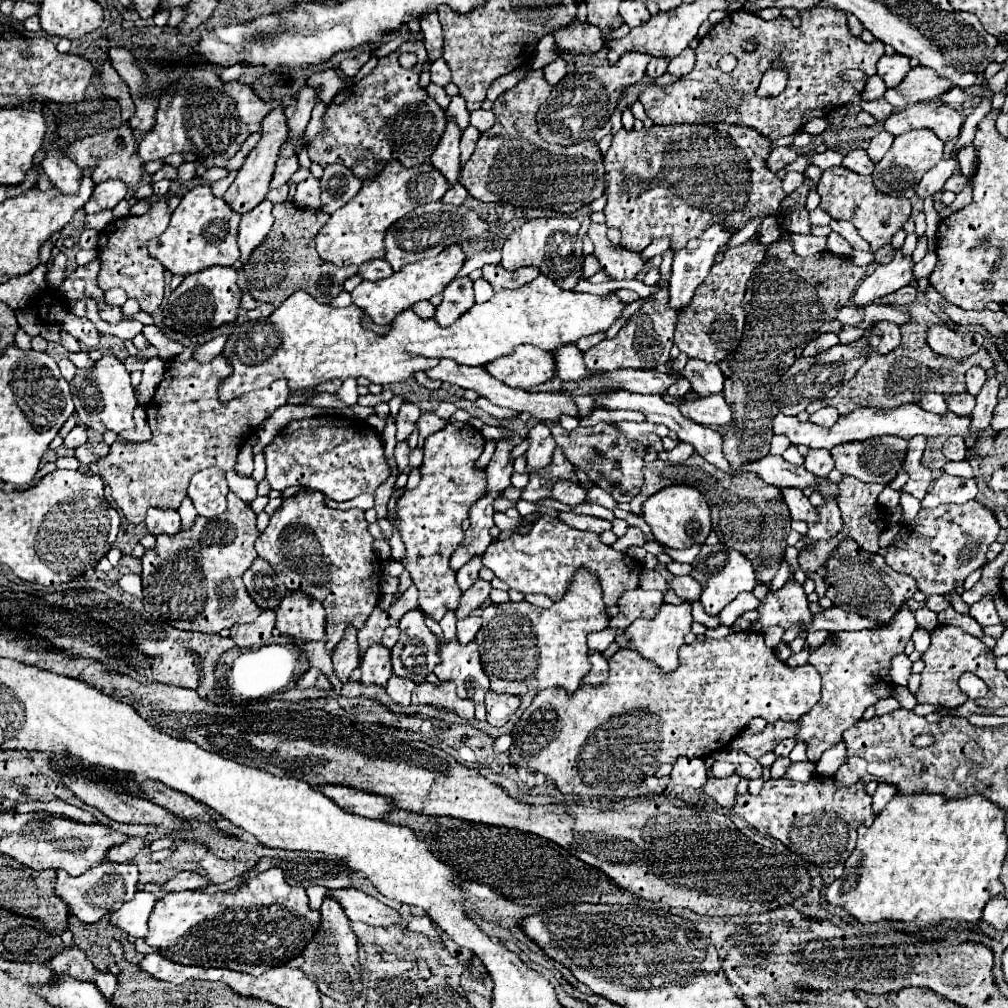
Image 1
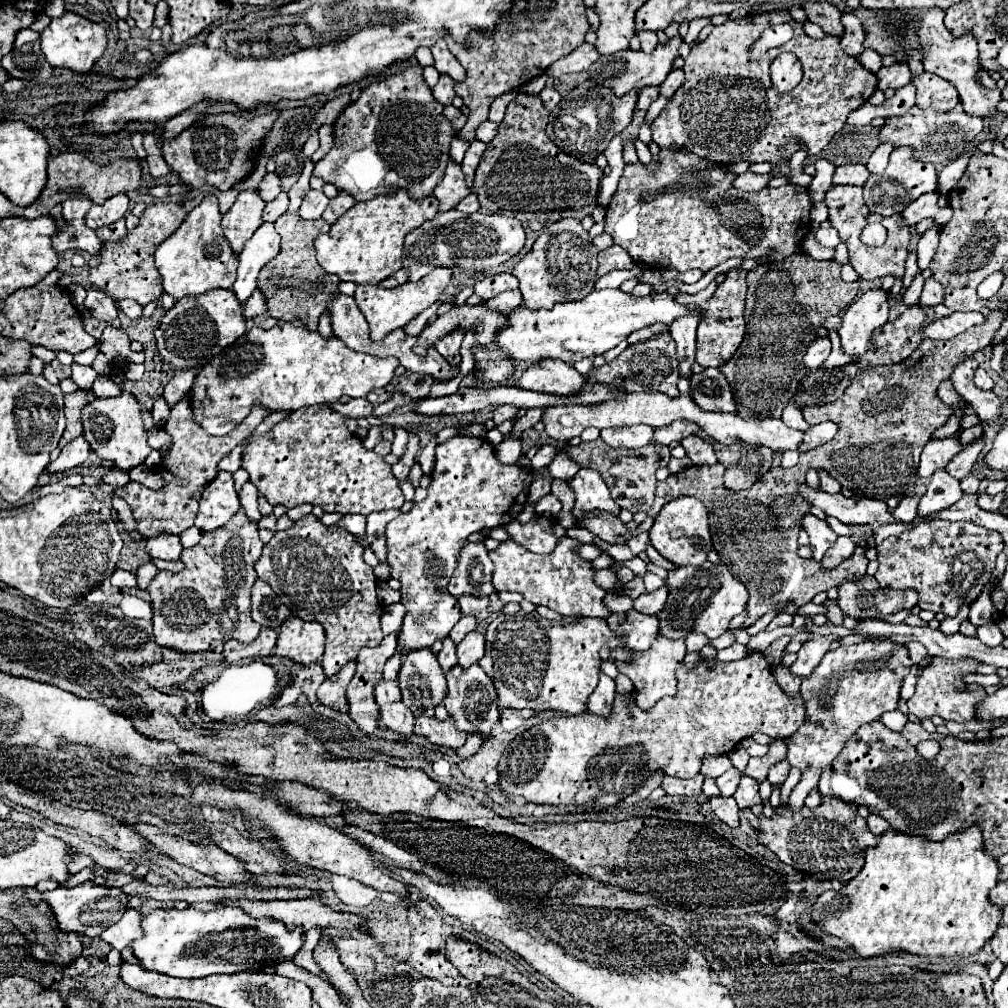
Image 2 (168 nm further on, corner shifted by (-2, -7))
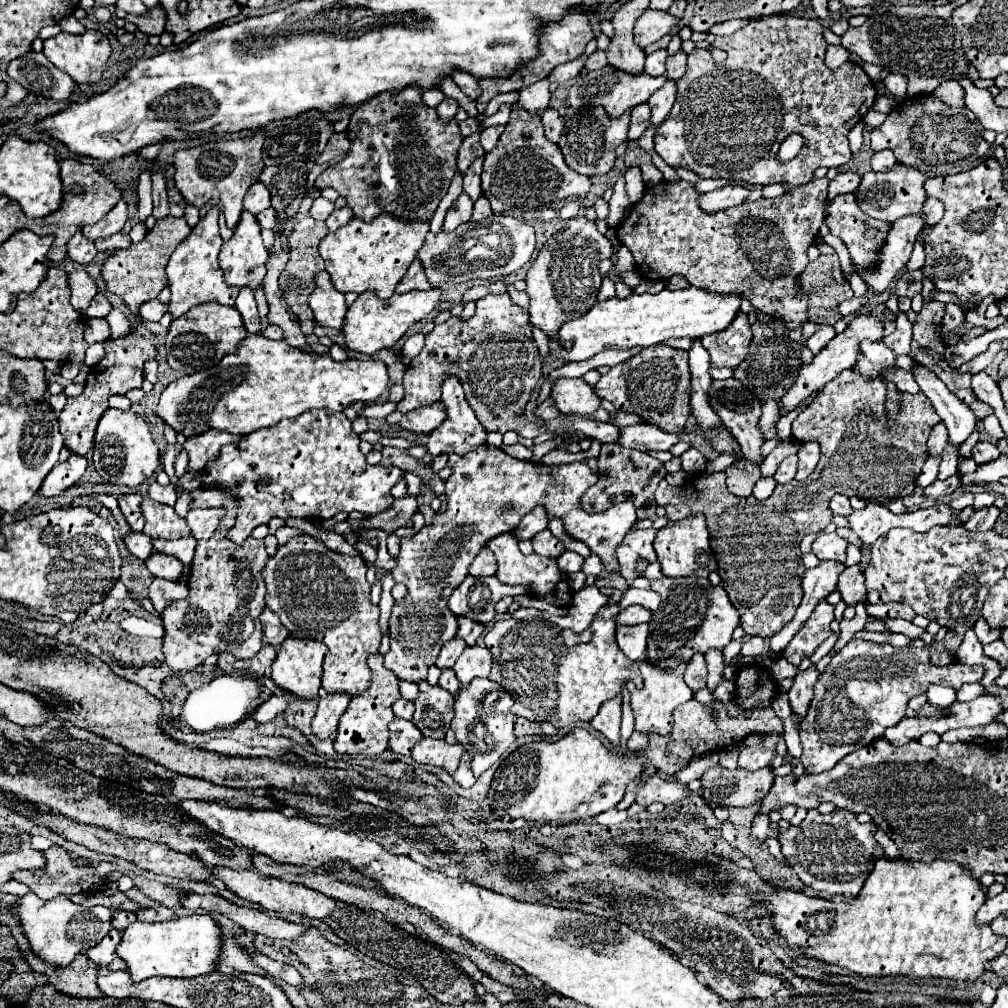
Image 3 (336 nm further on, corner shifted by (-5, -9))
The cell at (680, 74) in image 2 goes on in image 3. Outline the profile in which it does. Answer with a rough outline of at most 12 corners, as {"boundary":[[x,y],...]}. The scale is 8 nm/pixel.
{"boundary":[[666,81],[650,99],[650,127],[656,131],[676,99],[676,81]]}

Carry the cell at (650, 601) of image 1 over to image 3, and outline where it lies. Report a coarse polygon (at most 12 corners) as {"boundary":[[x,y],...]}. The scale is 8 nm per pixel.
{"boundary":[[646,623],[616,629],[616,643],[630,661],[646,655]]}

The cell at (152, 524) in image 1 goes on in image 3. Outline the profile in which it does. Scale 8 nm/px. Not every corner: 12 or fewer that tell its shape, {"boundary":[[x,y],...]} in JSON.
{"boundary":[[152,553],[146,567],[154,577],[178,583],[184,565],[176,557]]}

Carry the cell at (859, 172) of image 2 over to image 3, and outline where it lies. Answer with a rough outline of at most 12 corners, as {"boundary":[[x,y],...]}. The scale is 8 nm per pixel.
{"boundary":[[840,173],[828,187],[828,199],[854,193],[860,177]]}

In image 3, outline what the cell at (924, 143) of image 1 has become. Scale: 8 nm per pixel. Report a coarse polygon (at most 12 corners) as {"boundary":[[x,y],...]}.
{"boundary":[[896,163],[866,173],[858,207],[894,223],[920,213],[926,175]]}

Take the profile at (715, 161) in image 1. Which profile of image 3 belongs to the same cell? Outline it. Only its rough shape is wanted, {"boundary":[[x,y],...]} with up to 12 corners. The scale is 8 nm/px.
{"boundary":[[828,179],[704,213],[650,187],[618,239],[652,281],[740,293],[790,329]]}

